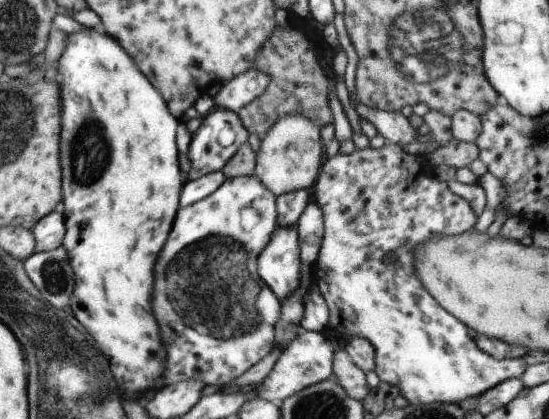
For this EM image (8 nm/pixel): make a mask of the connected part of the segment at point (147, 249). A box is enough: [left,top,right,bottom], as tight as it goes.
[56,27,181,401]

